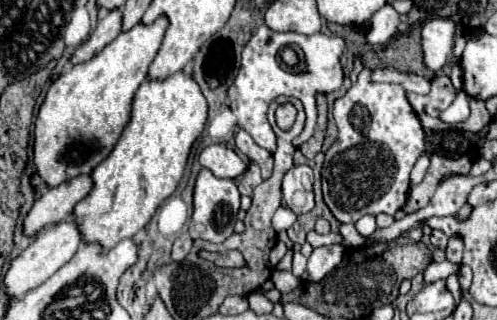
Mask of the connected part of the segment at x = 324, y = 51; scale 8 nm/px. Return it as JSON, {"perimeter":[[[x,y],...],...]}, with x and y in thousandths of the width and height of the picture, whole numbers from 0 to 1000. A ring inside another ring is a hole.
{"perimeter":[[[521,78],[505,122],[497,128],[497,141],[489,147],[485,166],[485,209],[481,228],[469,253],[469,266],[461,272],[461,309],[465,309],[465,347],[477,366],[477,391],[485,403],[493,403],[509,441],[545,472],[553,466],[553,428],[549,409],[541,409],[541,384],[537,384],[537,334],[541,322],[561,303],[561,297],[577,297],[577,303],[598,303],[618,353],[618,378],[614,378],[614,403],[602,428],[590,434],[590,459],[606,459],[614,441],[622,441],[622,428],[634,409],[634,384],[638,384],[638,328],[634,328],[634,297],[638,291],[666,291],[678,284],[690,259],[690,222],[686,222],[686,197],[682,178],[690,166],[690,122],[674,116],[674,109],[650,109],[650,103],[634,103],[634,109],[606,109],[606,103],[561,103],[541,91],[537,78]],[[586,141],[602,141],[610,153],[614,172],[614,203],[618,222],[614,228],[590,228],[581,216],[565,216],[561,209],[561,166],[573,147]]]}

